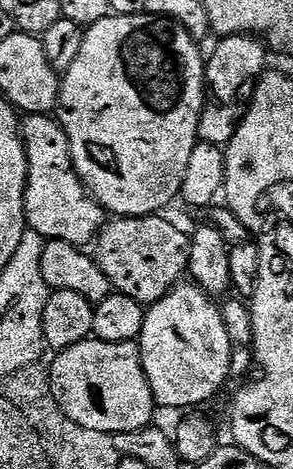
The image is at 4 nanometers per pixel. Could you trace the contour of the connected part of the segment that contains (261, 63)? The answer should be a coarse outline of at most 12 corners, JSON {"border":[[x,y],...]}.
{"border":[[228,34],[205,59],[198,140],[224,148],[267,69],[268,47]]}

